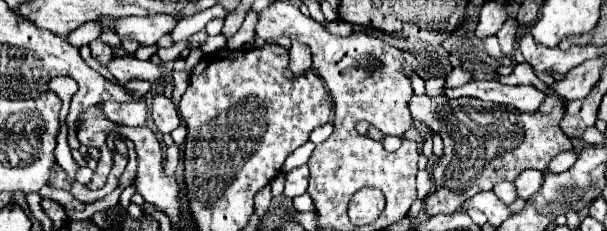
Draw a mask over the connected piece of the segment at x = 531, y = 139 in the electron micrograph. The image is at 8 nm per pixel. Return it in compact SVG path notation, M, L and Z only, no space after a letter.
M414 95L408 103L414 121L424 123L432 133L438 133L444 141L444 157L438 163L434 163L434 167L432 167L432 179L434 179L436 191L426 197L424 211L428 215L454 213L456 209L460 209L460 205L466 199L474 197L480 191L490 191L498 181L514 181L516 175L520 175L524 169L546 171L550 161L558 153L574 149L572 141L560 129L560 121L564 117L564 107L556 97L546 97L544 105L540 105L540 111L536 111L536 113L520 113L508 105L478 107L476 101L480 103L480 99L468 99L468 97L448 99L446 95L438 95L438 97Z

